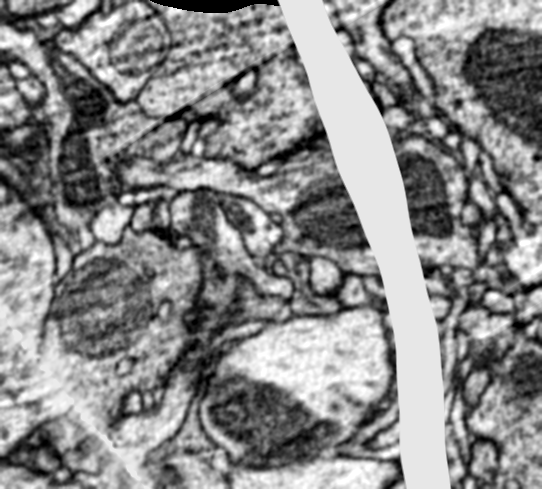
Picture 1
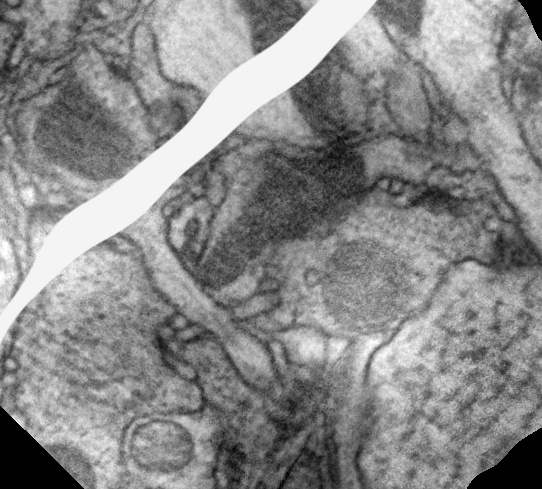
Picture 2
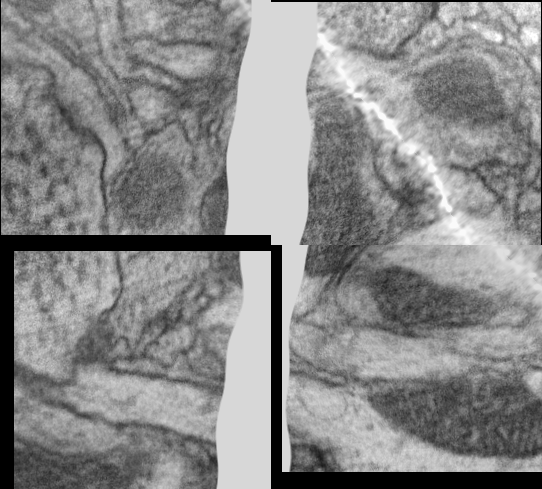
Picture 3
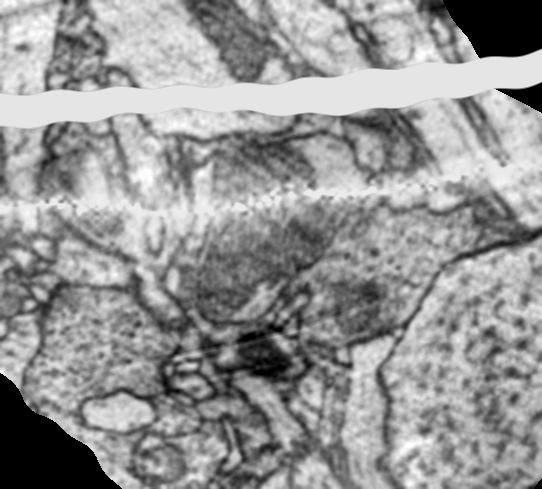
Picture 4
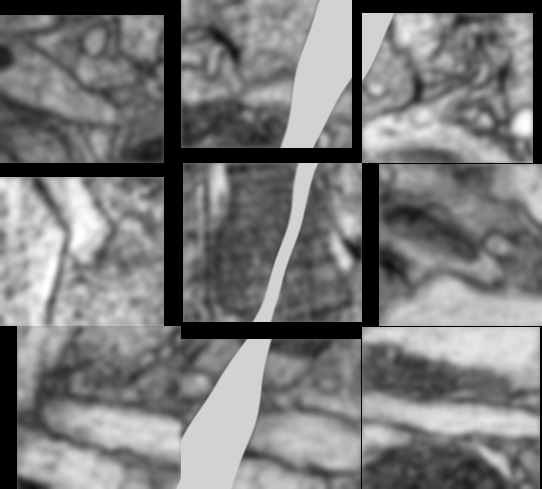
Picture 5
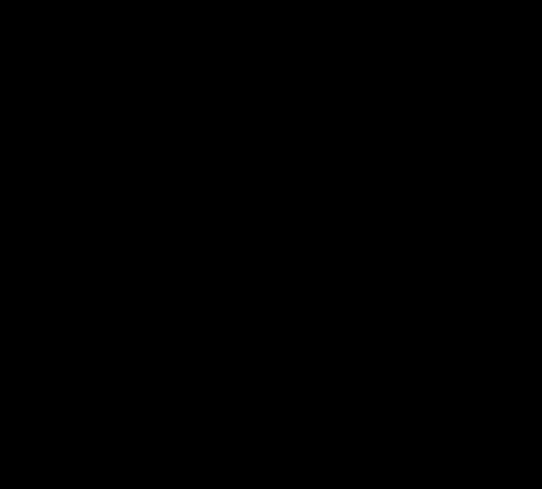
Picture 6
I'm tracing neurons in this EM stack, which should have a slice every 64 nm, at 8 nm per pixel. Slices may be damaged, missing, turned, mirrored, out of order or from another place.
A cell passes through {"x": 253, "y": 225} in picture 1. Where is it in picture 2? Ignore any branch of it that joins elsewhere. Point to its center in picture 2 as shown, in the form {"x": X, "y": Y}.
{"x": 188, "y": 226}

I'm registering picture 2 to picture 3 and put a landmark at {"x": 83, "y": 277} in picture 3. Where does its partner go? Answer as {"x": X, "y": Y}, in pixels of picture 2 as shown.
{"x": 475, "y": 307}

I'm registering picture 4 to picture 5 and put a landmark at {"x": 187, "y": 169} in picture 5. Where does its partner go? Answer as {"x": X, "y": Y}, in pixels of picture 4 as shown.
{"x": 275, "y": 327}

